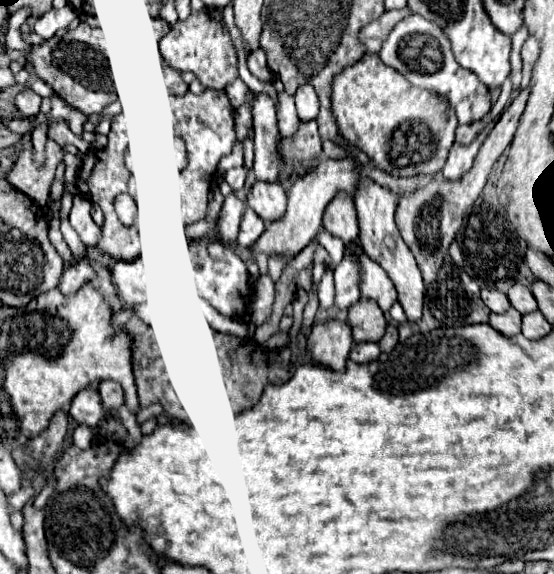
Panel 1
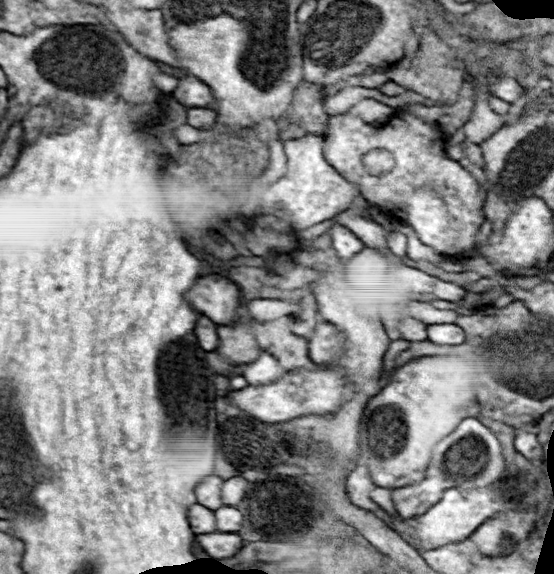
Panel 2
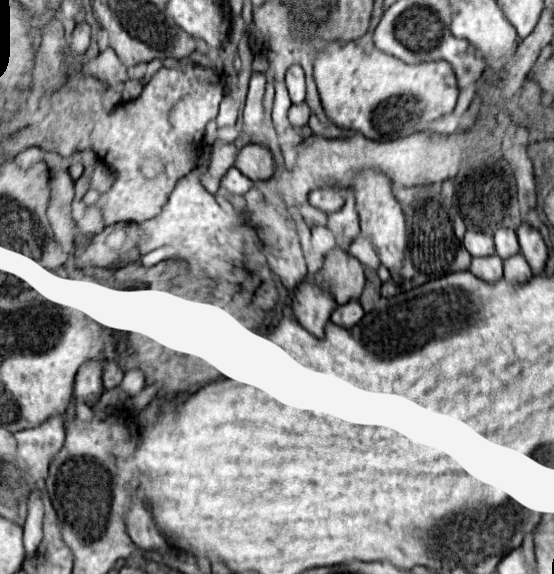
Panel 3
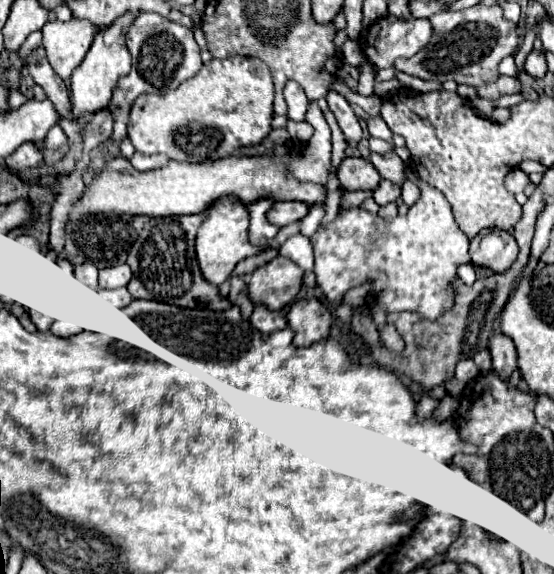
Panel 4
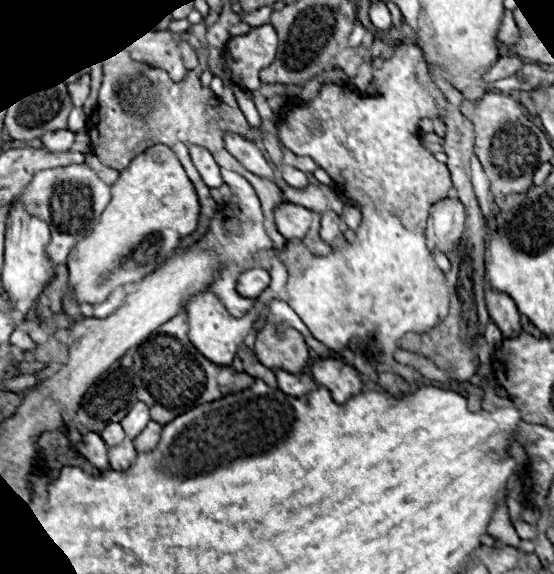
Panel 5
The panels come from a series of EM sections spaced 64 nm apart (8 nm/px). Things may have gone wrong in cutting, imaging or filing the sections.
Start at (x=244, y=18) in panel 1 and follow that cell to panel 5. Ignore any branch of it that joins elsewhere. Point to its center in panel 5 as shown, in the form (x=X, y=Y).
(x=161, y=50)

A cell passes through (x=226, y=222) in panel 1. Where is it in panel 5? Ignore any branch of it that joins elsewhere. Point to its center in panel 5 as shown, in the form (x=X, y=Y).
(x=310, y=197)

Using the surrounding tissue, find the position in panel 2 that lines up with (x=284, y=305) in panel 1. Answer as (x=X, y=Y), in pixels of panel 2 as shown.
(x=264, y=259)

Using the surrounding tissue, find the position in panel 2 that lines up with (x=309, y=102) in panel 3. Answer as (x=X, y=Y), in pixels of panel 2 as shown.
(x=424, y=344)

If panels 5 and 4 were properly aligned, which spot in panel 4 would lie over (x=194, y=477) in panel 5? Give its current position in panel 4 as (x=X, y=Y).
(x=129, y=362)

